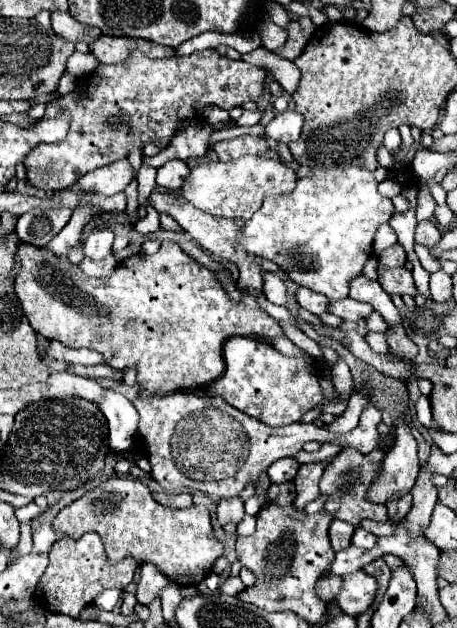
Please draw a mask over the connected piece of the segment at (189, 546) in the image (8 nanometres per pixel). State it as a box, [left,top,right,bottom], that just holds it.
[53,475,223,585]

